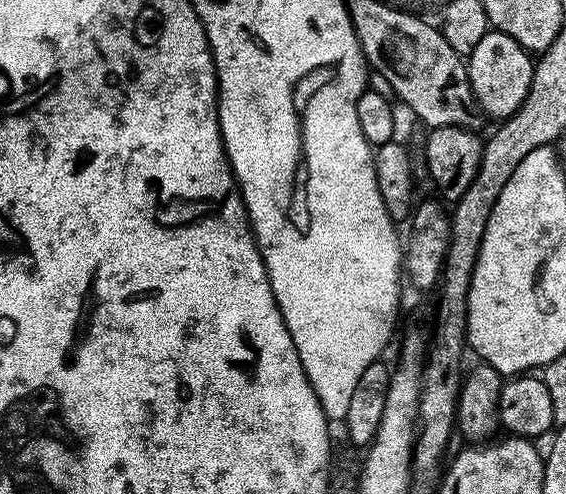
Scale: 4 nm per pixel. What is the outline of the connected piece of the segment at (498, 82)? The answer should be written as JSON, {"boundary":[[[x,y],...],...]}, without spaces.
{"boundary":[[[488,31],[466,58],[466,63],[473,95],[486,116],[488,113],[491,117],[506,119],[518,111],[531,89],[531,76],[535,70],[532,54],[521,48],[509,35]]]}

